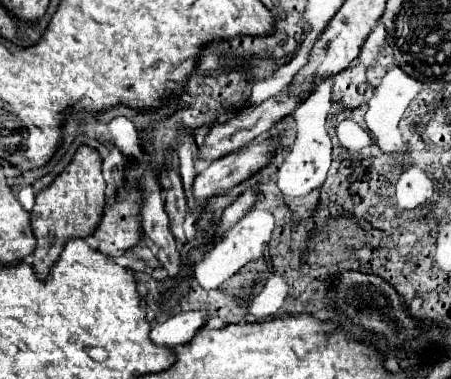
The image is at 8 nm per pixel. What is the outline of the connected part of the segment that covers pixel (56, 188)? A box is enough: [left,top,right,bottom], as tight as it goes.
[31,146,105,278]

